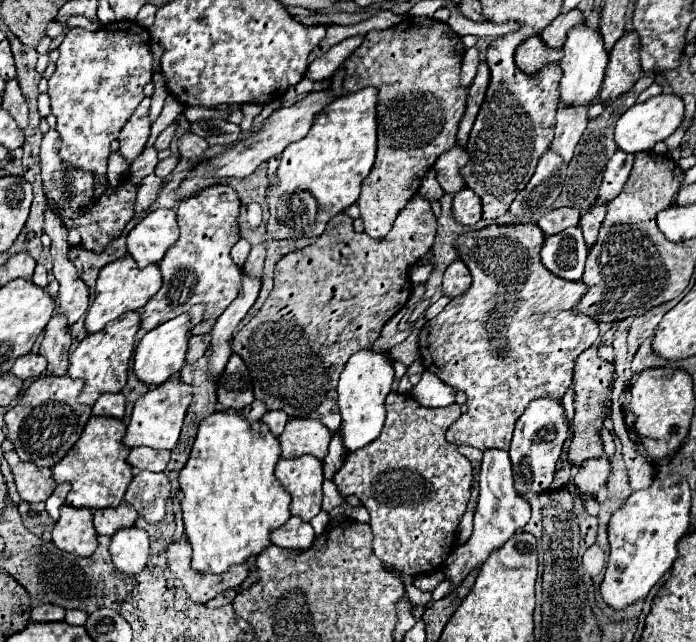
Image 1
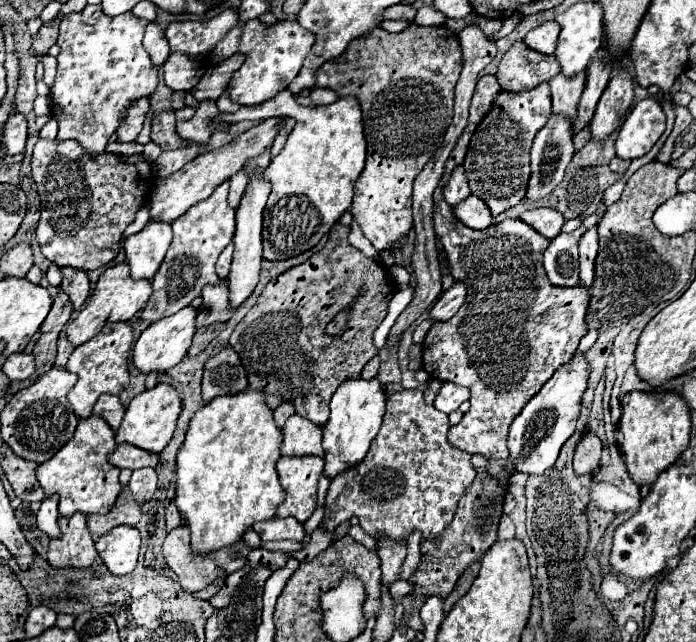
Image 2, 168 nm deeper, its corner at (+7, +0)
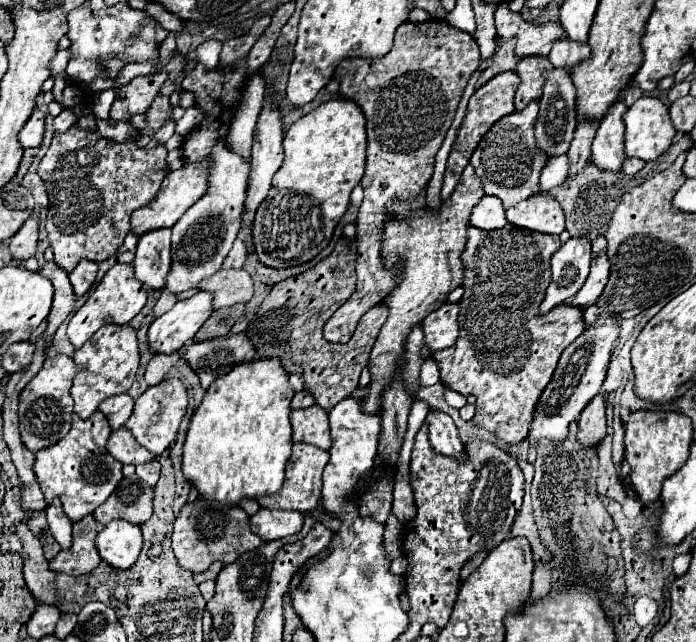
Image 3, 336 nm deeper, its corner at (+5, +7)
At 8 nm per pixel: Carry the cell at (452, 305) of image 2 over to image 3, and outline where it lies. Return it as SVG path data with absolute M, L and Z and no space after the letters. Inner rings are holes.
M445 303L441 309L433 311L423 321L423 335L425 335L425 347L433 351L449 349L457 341L459 333L459 305L457 303Z

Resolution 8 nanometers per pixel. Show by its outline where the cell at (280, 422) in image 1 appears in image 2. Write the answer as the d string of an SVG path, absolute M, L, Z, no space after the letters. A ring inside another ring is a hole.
M283 402L277 410L273 410L273 420L275 420L275 424L279 426L279 428L283 428L283 424L285 424L285 420L291 416L295 412L295 408L291 406L291 404L287 404L287 402Z

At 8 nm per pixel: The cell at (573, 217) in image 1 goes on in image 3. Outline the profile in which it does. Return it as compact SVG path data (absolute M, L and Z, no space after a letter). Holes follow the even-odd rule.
M535 193L533 197L509 207L507 221L511 225L549 235L561 235L565 231L563 209L549 193Z

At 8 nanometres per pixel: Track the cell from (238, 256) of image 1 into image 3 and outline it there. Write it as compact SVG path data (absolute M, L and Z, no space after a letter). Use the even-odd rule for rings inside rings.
M239 237L239 239L233 243L233 249L229 251L229 255L225 257L225 261L223 261L223 267L225 267L225 269L227 269L227 267L241 269L241 267L243 267L243 263L245 263L245 259L247 259L247 249L245 249L245 243L243 243L243 239Z

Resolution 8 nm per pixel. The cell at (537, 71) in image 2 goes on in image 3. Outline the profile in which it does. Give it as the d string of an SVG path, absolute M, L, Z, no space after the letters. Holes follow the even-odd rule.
M525 57L517 65L517 75L521 77L517 95L515 95L515 109L525 109L525 105L533 99L541 99L543 83L551 73L553 65L547 57Z

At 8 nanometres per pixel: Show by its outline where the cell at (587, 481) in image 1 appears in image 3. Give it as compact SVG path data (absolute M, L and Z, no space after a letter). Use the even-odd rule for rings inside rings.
M603 395L593 397L593 401L589 401L589 405L583 409L579 421L577 421L579 429L577 429L577 441L581 445L597 445L607 431L607 423L605 423L605 399Z

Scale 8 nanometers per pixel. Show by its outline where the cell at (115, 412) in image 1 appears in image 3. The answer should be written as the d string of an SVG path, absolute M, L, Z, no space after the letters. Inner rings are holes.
M123 393L123 395L115 395L115 397L105 399L99 405L99 411L107 417L111 429L115 431L115 429L123 427L123 423L131 417L133 405L135 405L135 399L131 395L127 395L127 393Z

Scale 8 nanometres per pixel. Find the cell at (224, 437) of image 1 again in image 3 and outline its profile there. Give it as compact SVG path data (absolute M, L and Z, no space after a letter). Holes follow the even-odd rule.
M253 359L245 365L237 365L233 373L217 377L207 389L199 409L191 417L185 447L183 447L183 473L199 489L199 497L219 503L239 503L245 497L257 499L261 495L273 495L281 489L285 479L285 463L291 457L291 399L295 391L289 385L289 373L285 373L277 359Z

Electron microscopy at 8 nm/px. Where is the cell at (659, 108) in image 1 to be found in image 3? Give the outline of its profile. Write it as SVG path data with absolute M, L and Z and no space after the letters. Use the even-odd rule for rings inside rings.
M655 97L637 99L627 113L625 121L625 155L643 161L659 159L673 143L675 127L669 117L667 105Z

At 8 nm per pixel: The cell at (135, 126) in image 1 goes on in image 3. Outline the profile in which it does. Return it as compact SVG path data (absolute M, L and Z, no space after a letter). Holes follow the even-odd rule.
M157 71L153 75L139 75L127 85L113 87L115 103L111 107L113 121L127 121L135 113L145 113L151 101L157 97L161 85L167 81L167 71Z

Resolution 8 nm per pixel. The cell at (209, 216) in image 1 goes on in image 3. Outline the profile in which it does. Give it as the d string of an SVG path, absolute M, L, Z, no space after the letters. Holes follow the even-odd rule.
M239 59L233 63L219 63L215 69L205 69L205 65L197 63L181 81L181 89L191 91L195 95L195 107L203 111L199 125L183 137L183 159L187 163L209 161L209 187L207 193L173 225L173 267L167 275L165 291L181 293L193 289L201 279L217 273L241 229L241 213L245 207L245 189L249 187L251 165L227 147L227 135L247 79L247 59Z

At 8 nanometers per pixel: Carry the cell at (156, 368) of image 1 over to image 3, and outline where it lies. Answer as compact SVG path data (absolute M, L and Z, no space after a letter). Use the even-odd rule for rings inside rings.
M199 291L157 317L149 327L149 347L153 353L175 353L201 329L213 313L213 293Z

